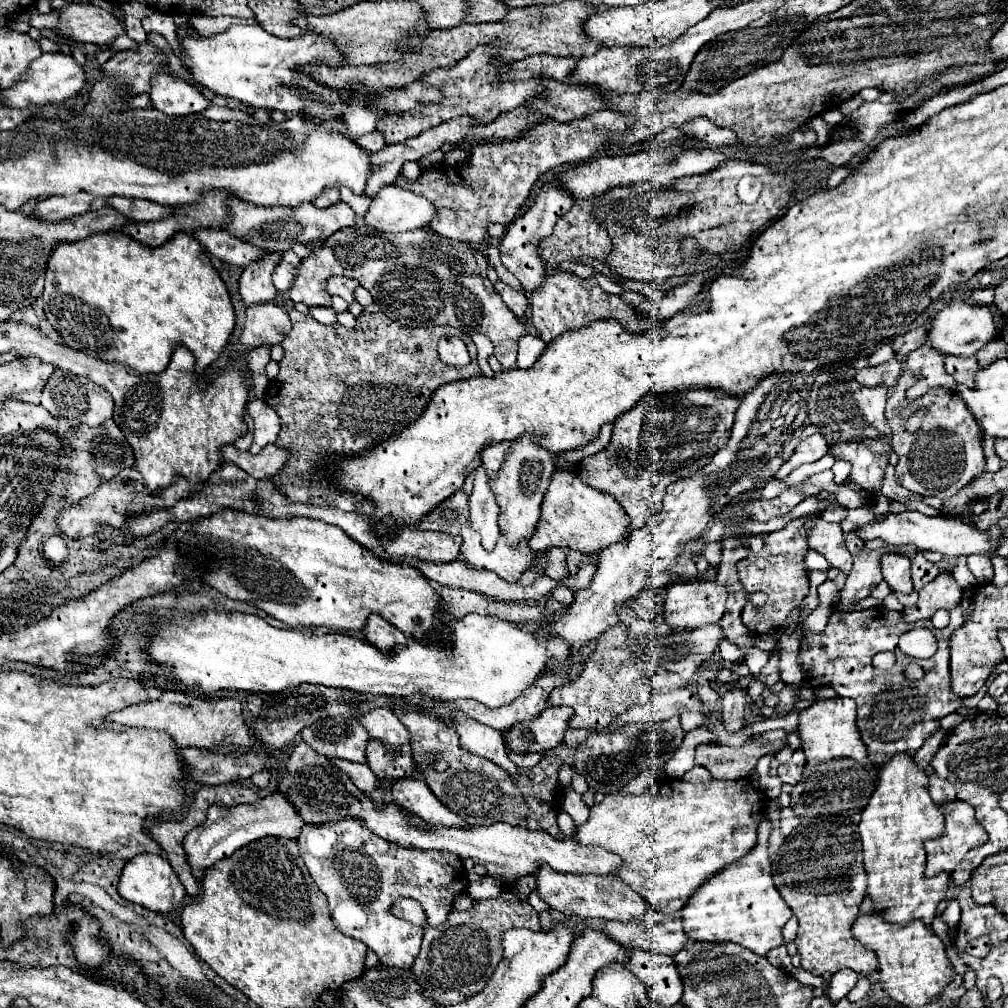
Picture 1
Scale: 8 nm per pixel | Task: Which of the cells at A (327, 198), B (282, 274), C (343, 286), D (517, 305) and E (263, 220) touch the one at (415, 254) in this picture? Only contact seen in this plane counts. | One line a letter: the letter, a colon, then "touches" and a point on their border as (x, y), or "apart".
A: apart
B: touches (293, 280)
C: touches (347, 276)
D: touches (505, 303)
E: touches (338, 230)

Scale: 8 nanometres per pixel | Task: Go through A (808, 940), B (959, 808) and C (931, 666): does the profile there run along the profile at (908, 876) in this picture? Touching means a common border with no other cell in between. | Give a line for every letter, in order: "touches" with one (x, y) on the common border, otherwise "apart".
A: touches (862, 858)
B: touches (933, 838)
C: touches (896, 755)

